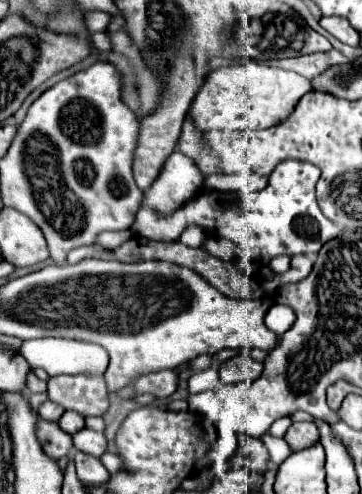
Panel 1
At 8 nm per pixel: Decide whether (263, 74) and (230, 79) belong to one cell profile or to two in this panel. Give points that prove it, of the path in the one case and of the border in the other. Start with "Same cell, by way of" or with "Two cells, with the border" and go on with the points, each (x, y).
Same cell, by way of (247, 76)

